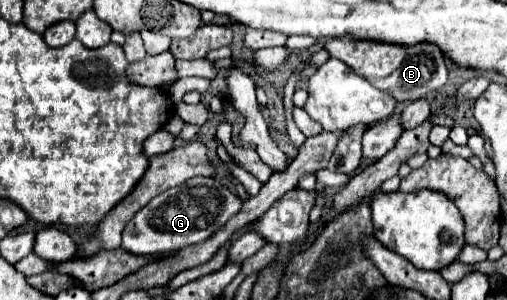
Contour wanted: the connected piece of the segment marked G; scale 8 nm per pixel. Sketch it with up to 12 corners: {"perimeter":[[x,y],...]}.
{"perimeter":[[208,176],[150,200],[124,228],[130,254],[208,240],[242,200]]}

